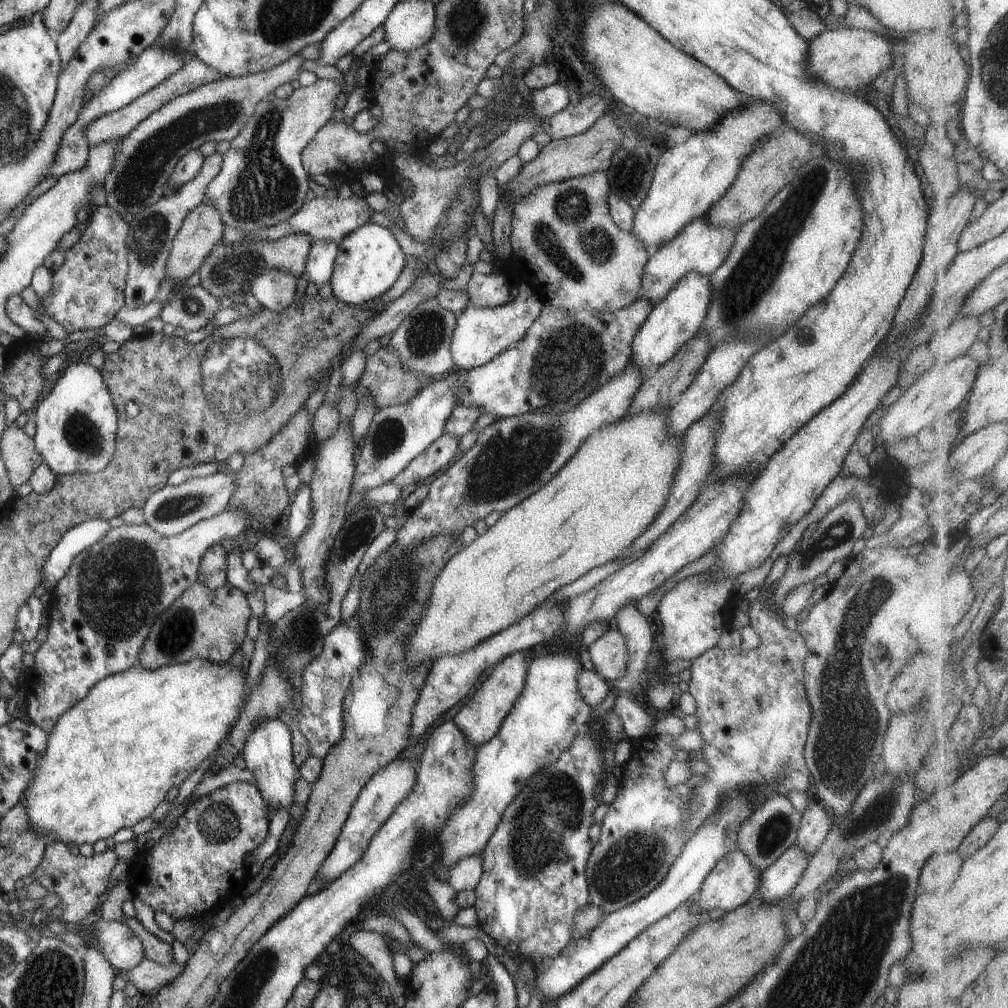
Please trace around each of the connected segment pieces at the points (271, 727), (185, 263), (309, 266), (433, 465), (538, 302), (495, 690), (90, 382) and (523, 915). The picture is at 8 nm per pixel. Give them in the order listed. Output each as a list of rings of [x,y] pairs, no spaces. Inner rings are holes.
[[[279,717],[264,719],[248,735],[242,754],[248,770],[255,776],[255,783],[270,810],[288,810],[294,801],[294,784],[298,780],[299,768],[292,759],[292,736],[288,726]]]
[[[202,201],[198,206],[195,206],[184,219],[180,230],[173,240],[165,277],[171,276],[174,278],[174,286],[176,284],[182,285],[188,277],[199,270],[203,260],[211,253],[213,248],[220,244],[224,228],[226,228],[226,225],[212,203]]]
[[[318,239],[313,242],[305,266],[309,282],[320,288],[331,279],[338,249],[339,243],[336,241]]]
[[[442,433],[432,444],[418,453],[392,480],[395,485],[409,490],[418,486],[427,476],[444,470],[458,452],[460,438]]]
[[[522,282],[517,297],[506,304],[494,308],[467,306],[457,315],[450,343],[454,369],[470,370],[489,363],[495,356],[520,342],[545,306],[543,296],[527,282]]]
[[[516,651],[505,656],[489,670],[488,678],[480,684],[468,704],[454,716],[454,722],[464,732],[465,739],[471,740],[472,744],[483,745],[500,730],[500,725],[524,690],[526,663],[529,664],[529,661],[524,658],[522,651]]]
[[[79,360],[65,369],[35,413],[35,447],[55,474],[103,471],[115,453],[118,413],[101,371]]]
[[[588,725],[580,728],[571,742],[570,746],[555,760],[552,765],[542,767],[535,775],[532,775],[527,783],[520,789],[520,792],[514,797],[514,800],[506,807],[502,813],[500,822],[492,836],[487,840],[484,850],[482,850],[482,866],[483,873],[474,889],[476,895],[475,910],[478,915],[480,928],[488,933],[499,945],[510,951],[520,960],[530,960],[532,962],[540,962],[542,958],[550,956],[553,959],[559,955],[559,952],[570,942],[571,930],[573,927],[574,915],[581,906],[589,902],[589,880],[586,876],[586,865],[593,842],[590,840],[590,827],[593,825],[592,813],[598,806],[596,798],[594,798],[594,788],[602,778],[602,763],[604,744],[599,744],[596,740],[592,740]]]

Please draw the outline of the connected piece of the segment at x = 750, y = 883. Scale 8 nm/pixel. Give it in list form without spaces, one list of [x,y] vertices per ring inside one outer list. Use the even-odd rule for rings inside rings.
[[[736,848],[728,851],[718,862],[711,868],[708,876],[705,876],[699,892],[692,897],[693,909],[702,912],[709,912],[712,908],[721,908],[724,912],[730,912],[745,902],[755,893],[755,890],[761,883],[761,874],[759,870],[751,863],[749,856],[743,851]]]

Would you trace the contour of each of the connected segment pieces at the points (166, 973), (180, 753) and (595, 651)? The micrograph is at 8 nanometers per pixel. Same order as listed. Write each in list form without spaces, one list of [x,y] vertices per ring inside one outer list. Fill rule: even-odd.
[[[145,958],[138,966],[121,973],[128,977],[128,987],[136,986],[137,990],[149,995],[180,976],[184,969],[185,964],[176,961],[163,965]]]
[[[196,657],[185,663],[171,664],[155,669],[134,666],[100,679],[79,703],[76,703],[70,710],[60,716],[52,732],[48,733],[47,750],[37,763],[37,774],[33,774],[32,784],[24,792],[27,802],[27,815],[31,820],[31,829],[41,835],[52,834],[57,836],[59,838],[57,842],[64,843],[69,848],[72,844],[78,846],[84,843],[94,844],[101,838],[105,839],[108,836],[113,836],[121,828],[132,828],[144,818],[150,817],[156,806],[160,802],[164,802],[168,790],[172,786],[178,787],[179,784],[182,784],[203,760],[214,754],[217,746],[234,726],[245,702],[244,694],[247,689],[242,671],[241,666],[234,666],[229,661],[217,663],[204,657]]]
[[[617,626],[605,631],[598,640],[588,646],[590,660],[604,678],[610,682],[627,673],[629,652],[625,636]]]

